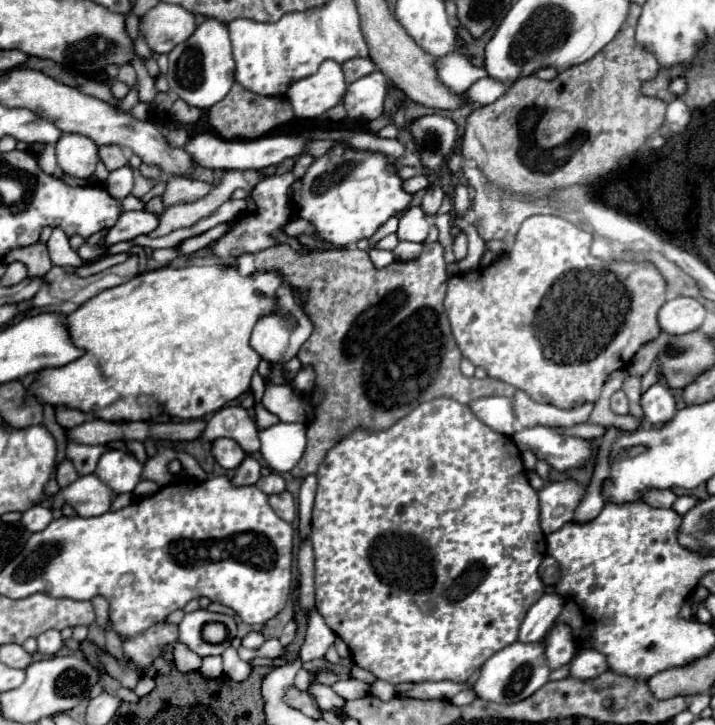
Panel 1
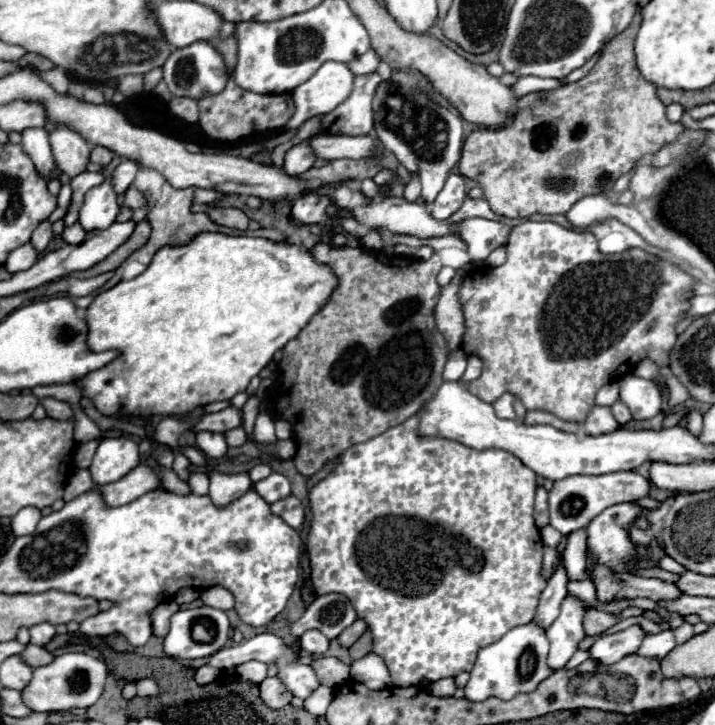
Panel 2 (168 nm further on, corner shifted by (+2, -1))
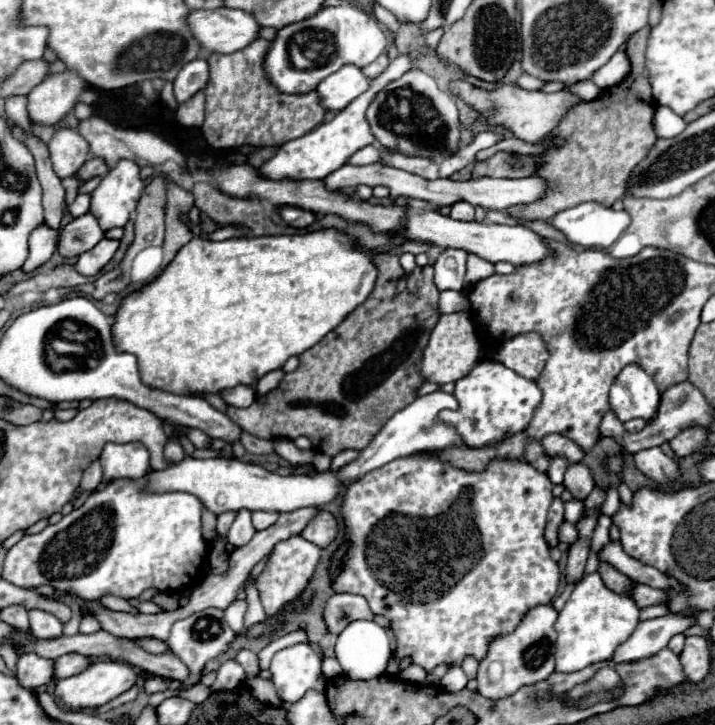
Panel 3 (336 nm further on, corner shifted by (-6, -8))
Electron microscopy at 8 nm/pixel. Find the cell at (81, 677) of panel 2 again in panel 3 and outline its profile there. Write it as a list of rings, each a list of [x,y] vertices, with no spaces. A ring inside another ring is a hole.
[[[94,661],[82,673],[58,679],[54,687],[54,697],[62,701],[70,709],[84,709],[84,707],[100,707],[108,701],[116,699],[120,693],[128,691],[136,683],[136,673],[128,663],[122,661]]]

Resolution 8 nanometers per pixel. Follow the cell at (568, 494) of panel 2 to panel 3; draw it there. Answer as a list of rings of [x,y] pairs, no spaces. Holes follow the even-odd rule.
[[[572,497],[564,507],[566,507],[564,519],[566,519],[568,523],[572,523],[572,525],[576,525],[576,523],[584,517],[584,513],[586,513],[586,505],[584,505],[582,499],[574,499],[574,497]]]

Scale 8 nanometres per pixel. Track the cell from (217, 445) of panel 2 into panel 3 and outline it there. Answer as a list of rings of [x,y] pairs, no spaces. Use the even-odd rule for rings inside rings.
[[[190,429],[188,431],[188,439],[194,443],[196,449],[206,449],[212,445],[212,437],[208,437],[206,433],[202,433],[200,429]]]

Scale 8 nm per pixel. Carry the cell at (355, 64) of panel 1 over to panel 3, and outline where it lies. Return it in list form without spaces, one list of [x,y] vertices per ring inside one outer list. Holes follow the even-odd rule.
[[[382,53],[374,63],[366,65],[366,67],[362,69],[362,73],[364,73],[368,79],[374,79],[374,77],[378,77],[386,67],[388,67],[388,57]]]

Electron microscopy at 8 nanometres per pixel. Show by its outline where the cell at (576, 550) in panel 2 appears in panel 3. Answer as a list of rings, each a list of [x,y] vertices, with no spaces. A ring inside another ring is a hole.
[[[586,575],[572,591],[564,609],[558,615],[556,631],[556,671],[572,673],[580,671],[592,663],[606,661],[612,657],[614,649],[634,631],[640,621],[640,609],[630,601],[604,587],[600,575]]]

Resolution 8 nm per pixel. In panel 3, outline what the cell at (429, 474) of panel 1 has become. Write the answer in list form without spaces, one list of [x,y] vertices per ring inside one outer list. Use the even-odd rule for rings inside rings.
[[[418,453],[402,459],[394,459],[392,463],[372,469],[366,473],[366,477],[360,477],[354,481],[354,485],[346,485],[340,501],[340,513],[344,517],[346,525],[346,537],[348,537],[348,549],[346,557],[340,565],[340,573],[334,579],[334,591],[336,593],[356,593],[362,595],[374,615],[382,615],[390,619],[390,629],[396,637],[396,649],[392,651],[392,659],[402,661],[404,657],[410,657],[410,661],[424,671],[432,671],[438,665],[462,665],[466,657],[476,657],[482,661],[486,657],[486,645],[490,645],[490,637],[498,637],[498,633],[510,633],[522,617],[526,617],[526,609],[534,609],[534,605],[550,605],[554,595],[558,593],[560,583],[560,571],[556,561],[550,557],[550,547],[544,539],[544,527],[546,527],[546,515],[548,507],[552,503],[552,483],[546,473],[540,473],[530,463],[524,461],[506,461],[502,457],[496,457],[490,461],[490,465],[484,471],[478,473],[466,473],[464,469],[454,469],[448,461],[442,461],[438,453]]]

